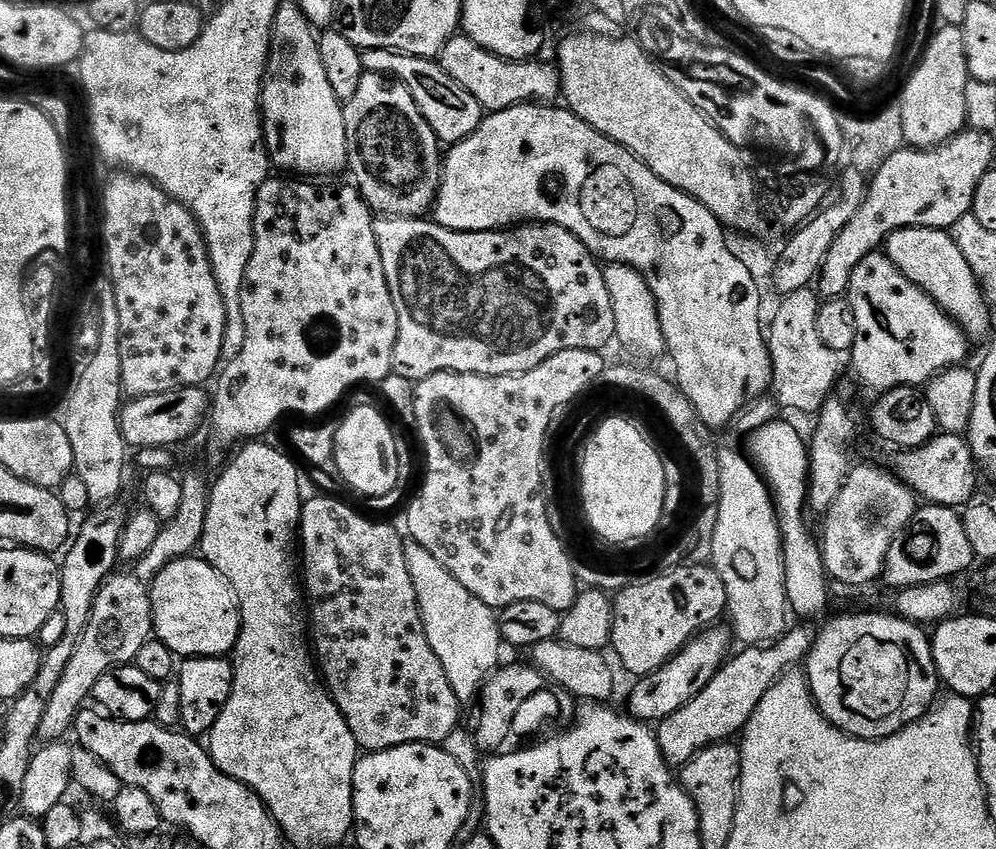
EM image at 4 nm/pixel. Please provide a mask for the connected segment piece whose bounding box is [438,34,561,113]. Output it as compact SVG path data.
M457 34L448 40L440 51L438 63L443 72L453 80L458 87L466 90L489 113L502 112L507 108L517 108L520 104L533 102L552 102L561 95L560 74L555 67L547 68L540 62L521 62L518 60L504 60L487 52L478 46L471 38Z

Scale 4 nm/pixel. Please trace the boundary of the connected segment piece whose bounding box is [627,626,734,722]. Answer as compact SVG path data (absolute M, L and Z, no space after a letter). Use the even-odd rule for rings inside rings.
M709 626L703 632L692 637L682 651L662 665L657 672L639 677L632 688L632 697L628 700L627 711L635 719L645 722L659 722L677 712L686 702L690 702L714 678L717 670L729 659L728 647L734 644L734 636L727 627Z

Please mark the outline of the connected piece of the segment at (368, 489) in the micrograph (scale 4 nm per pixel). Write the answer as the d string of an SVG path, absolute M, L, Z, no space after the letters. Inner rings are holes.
M356 408L344 421L339 421L336 424L336 465L340 471L339 479L341 481L345 480L350 487L356 492L361 492L364 496L388 496L396 488L396 483L400 480L400 452L396 449L396 436L392 433L392 428L388 425L388 420L379 412L376 408Z

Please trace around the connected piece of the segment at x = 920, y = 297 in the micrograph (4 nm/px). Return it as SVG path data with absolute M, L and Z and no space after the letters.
M873 254L856 267L846 293L848 305L854 310L858 336L850 353L852 372L868 392L883 394L895 388L916 388L927 385L945 368L960 366L968 356L970 341L957 324L937 306L921 288L914 286L890 262L887 254Z

